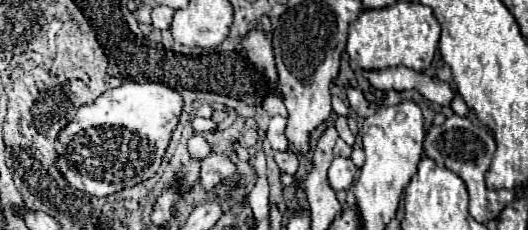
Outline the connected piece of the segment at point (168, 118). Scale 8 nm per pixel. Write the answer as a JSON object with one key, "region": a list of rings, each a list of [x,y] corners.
{"region":[[[126,81],[102,93],[92,105],[82,105],[56,141],[58,169],[66,181],[90,195],[106,197],[152,179],[164,159],[172,131],[182,115],[184,99],[162,83]]]}

